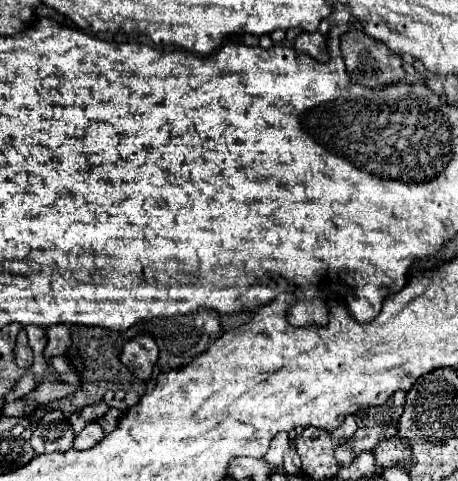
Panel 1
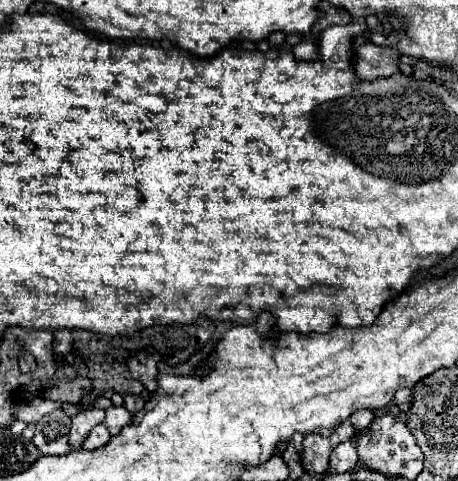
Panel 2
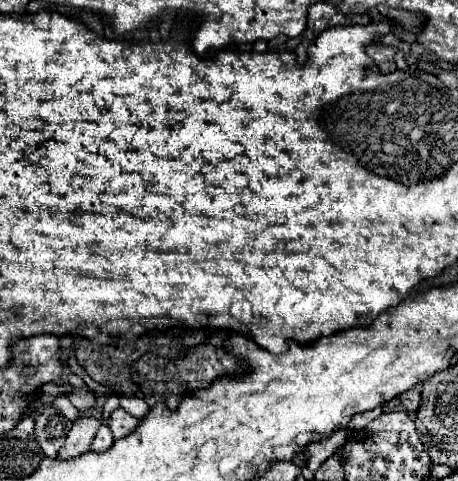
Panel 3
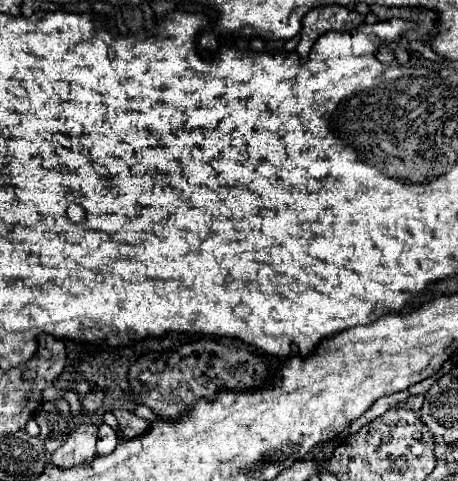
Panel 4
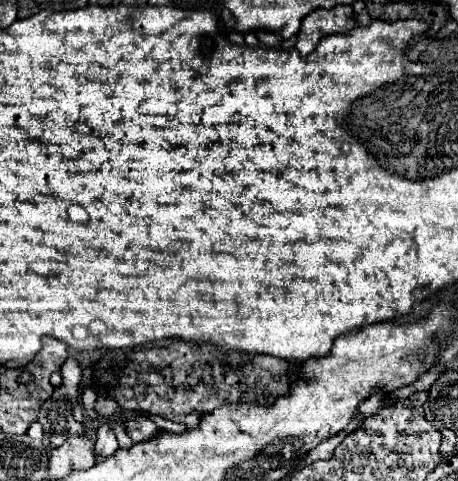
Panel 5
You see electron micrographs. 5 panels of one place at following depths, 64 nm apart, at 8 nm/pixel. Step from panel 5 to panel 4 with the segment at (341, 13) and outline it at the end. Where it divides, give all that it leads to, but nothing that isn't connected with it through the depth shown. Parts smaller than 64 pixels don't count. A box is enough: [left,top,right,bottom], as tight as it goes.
[296,6,364,60]

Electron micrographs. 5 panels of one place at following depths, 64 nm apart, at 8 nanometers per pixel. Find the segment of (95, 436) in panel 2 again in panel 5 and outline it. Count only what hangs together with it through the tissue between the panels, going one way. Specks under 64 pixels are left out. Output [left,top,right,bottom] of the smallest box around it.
[96,422,118,456]

